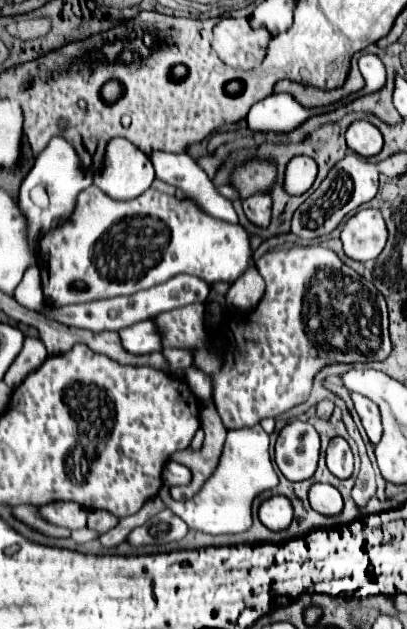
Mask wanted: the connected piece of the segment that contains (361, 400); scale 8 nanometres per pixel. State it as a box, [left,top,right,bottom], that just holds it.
[351,391,381,443]

